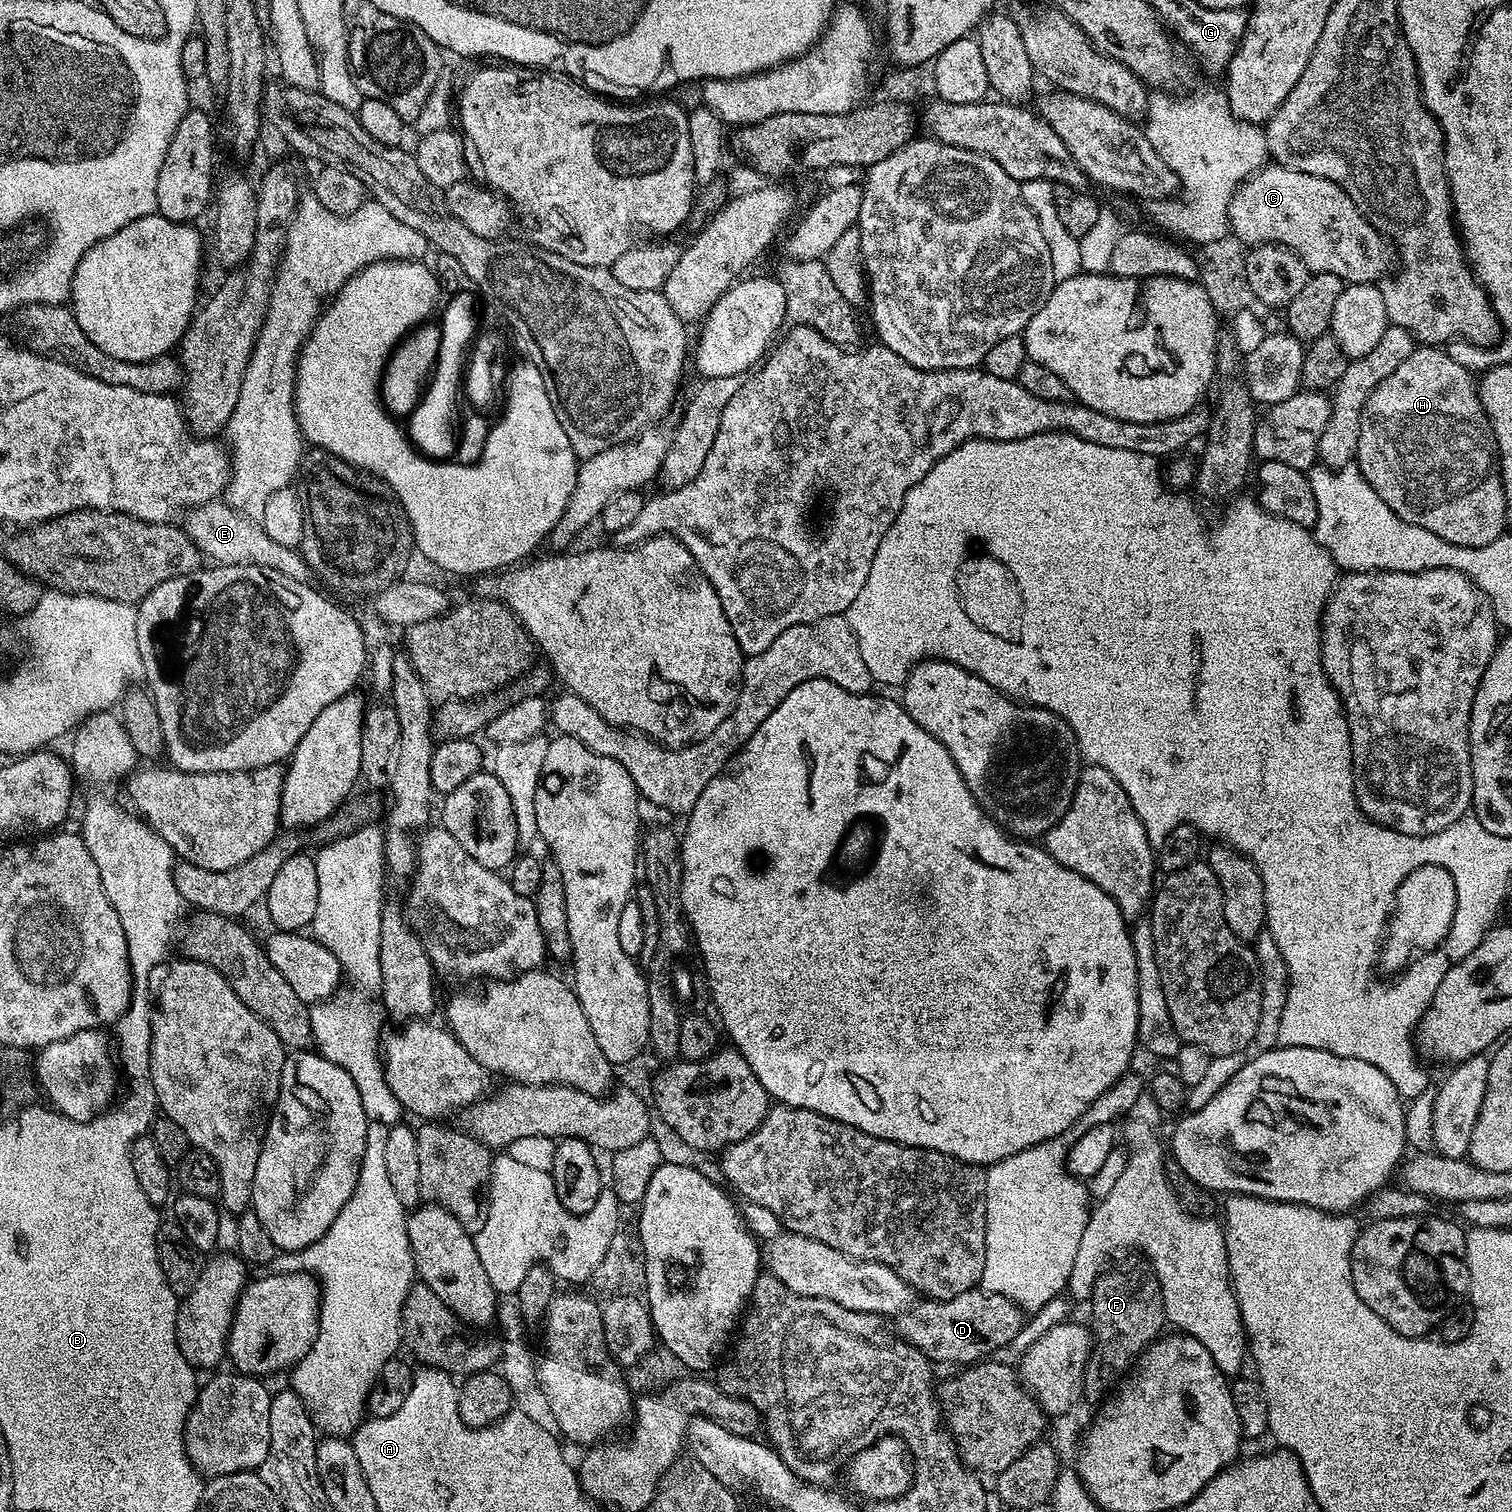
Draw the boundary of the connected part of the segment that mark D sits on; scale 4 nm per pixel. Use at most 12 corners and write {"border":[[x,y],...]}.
{"border":[[977,1286],[913,1303],[894,1328],[933,1365],[1007,1349],[1026,1313]]}

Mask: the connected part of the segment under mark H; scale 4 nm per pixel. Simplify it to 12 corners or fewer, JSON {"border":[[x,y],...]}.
{"border":[[1440,346],[1362,410],[1354,461],[1406,522],[1505,535],[1477,381]]}

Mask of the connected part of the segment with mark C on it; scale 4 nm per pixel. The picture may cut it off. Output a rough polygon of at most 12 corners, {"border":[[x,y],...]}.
{"border":[[1275,162],[1233,192],[1244,246],[1383,281],[1391,243],[1337,184]]}

